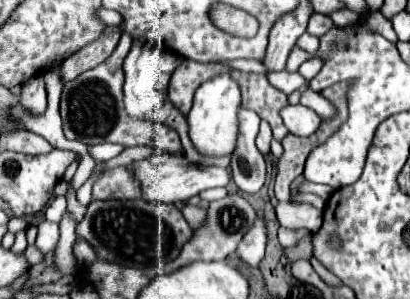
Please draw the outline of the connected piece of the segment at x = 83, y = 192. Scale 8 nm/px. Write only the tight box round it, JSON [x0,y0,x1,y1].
[76,172,104,207]

